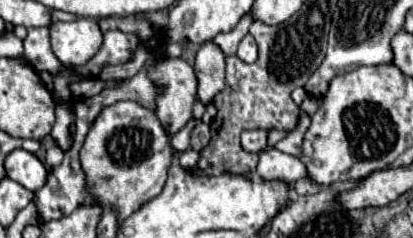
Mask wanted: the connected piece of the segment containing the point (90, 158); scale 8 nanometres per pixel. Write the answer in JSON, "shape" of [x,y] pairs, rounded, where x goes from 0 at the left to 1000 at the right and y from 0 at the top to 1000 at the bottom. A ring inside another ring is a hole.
{"shape":[[[288,424],[245,466],[191,651],[220,828],[249,870],[274,861],[293,929],[395,803],[419,668],[409,567],[395,550],[380,483],[366,483],[366,466],[317,424]]]}

